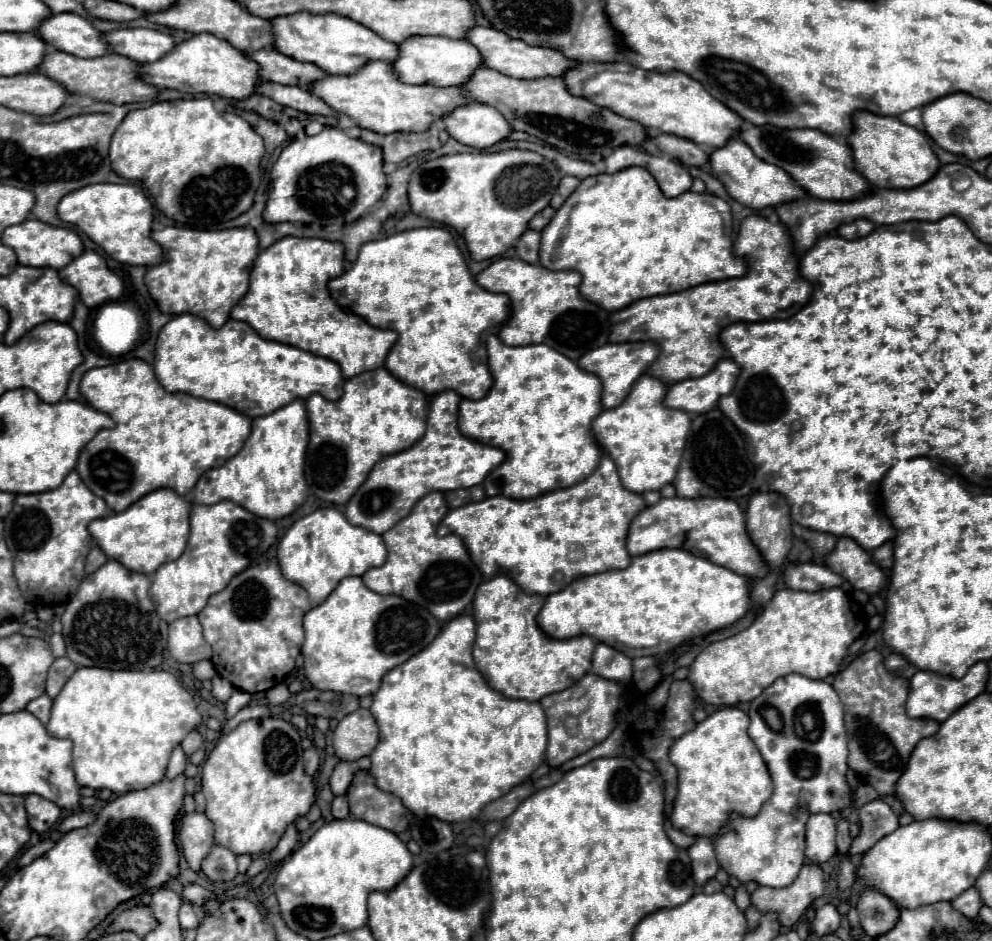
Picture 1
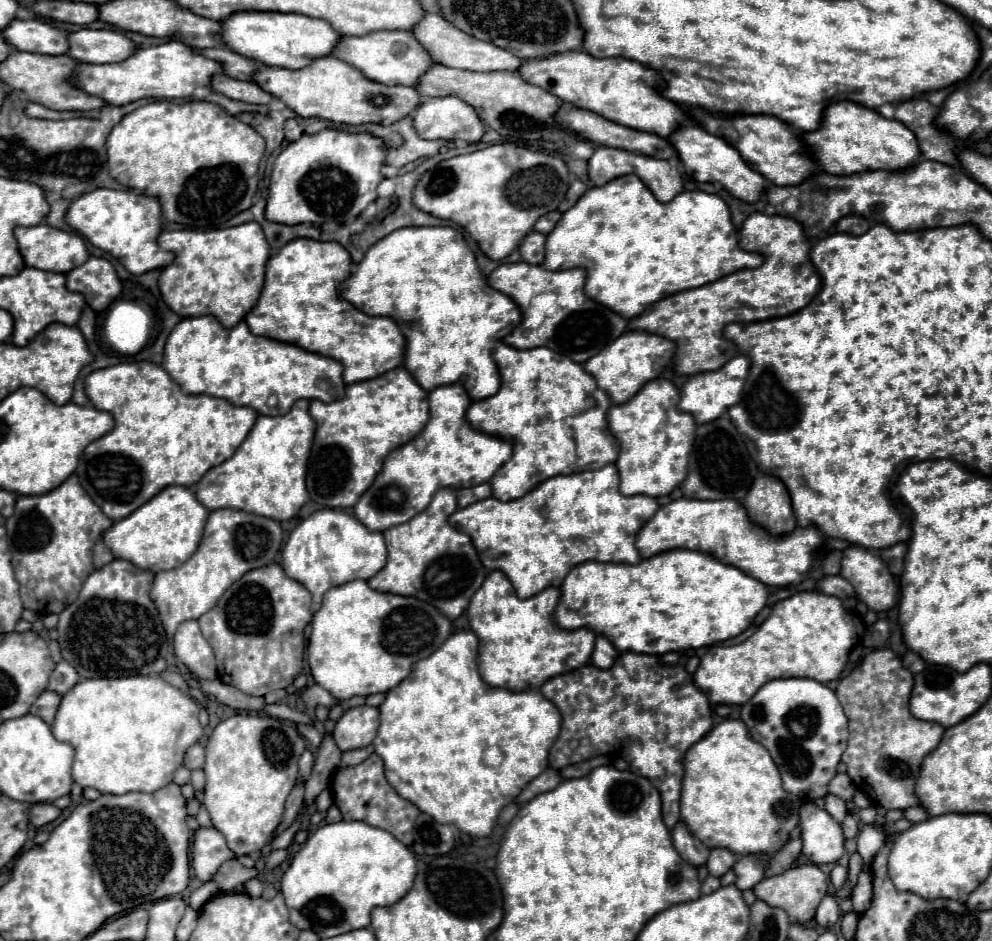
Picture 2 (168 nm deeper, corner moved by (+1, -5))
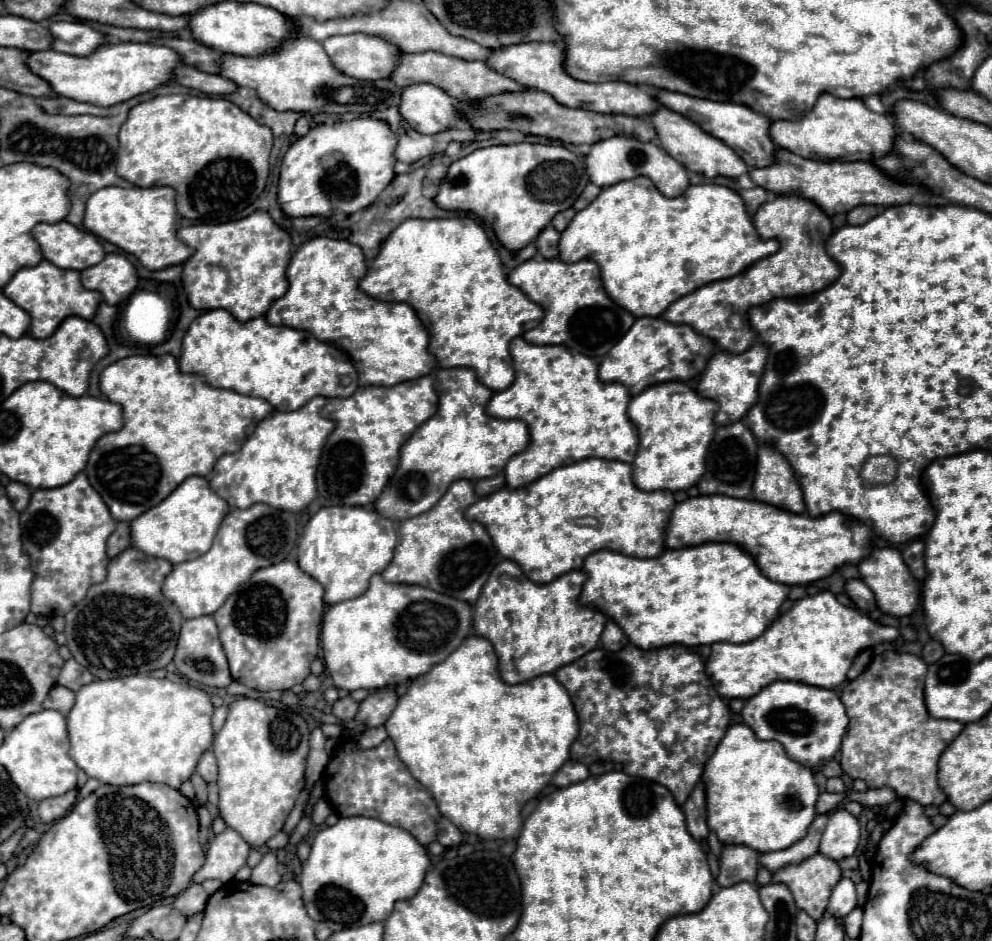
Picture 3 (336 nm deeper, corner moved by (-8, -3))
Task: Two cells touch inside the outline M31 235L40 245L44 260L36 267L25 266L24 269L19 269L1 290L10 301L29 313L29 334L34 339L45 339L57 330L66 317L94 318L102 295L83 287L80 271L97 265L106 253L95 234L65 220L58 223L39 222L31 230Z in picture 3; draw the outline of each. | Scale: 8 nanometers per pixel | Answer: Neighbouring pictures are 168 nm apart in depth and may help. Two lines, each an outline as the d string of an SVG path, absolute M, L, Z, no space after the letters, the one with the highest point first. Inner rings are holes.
M65 220L58 223L39 222L31 230L31 235L40 245L44 260L60 269L80 272L97 265L106 256L95 234Z
M42 260L36 267L25 266L24 269L19 269L1 290L10 301L29 313L28 332L34 339L49 337L66 317L77 316L92 320L102 301L101 293L83 287L80 272L60 269L46 260Z

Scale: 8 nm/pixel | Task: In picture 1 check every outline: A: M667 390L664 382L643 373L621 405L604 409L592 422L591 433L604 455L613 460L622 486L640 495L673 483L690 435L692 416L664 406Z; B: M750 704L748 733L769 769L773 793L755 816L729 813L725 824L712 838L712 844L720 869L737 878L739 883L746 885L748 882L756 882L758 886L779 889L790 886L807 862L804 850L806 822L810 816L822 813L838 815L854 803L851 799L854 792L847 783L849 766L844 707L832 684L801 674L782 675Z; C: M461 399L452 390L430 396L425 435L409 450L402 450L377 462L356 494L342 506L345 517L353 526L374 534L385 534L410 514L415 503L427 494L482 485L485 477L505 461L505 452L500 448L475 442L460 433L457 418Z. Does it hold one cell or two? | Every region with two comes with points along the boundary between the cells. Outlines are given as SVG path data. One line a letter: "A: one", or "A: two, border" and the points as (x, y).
A: one
B: one
C: one

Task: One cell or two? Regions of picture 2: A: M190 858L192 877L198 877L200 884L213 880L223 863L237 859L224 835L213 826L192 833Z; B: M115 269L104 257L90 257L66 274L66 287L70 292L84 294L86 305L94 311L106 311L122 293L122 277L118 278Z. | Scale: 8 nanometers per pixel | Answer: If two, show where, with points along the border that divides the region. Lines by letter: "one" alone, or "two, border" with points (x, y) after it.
A: one
B: one

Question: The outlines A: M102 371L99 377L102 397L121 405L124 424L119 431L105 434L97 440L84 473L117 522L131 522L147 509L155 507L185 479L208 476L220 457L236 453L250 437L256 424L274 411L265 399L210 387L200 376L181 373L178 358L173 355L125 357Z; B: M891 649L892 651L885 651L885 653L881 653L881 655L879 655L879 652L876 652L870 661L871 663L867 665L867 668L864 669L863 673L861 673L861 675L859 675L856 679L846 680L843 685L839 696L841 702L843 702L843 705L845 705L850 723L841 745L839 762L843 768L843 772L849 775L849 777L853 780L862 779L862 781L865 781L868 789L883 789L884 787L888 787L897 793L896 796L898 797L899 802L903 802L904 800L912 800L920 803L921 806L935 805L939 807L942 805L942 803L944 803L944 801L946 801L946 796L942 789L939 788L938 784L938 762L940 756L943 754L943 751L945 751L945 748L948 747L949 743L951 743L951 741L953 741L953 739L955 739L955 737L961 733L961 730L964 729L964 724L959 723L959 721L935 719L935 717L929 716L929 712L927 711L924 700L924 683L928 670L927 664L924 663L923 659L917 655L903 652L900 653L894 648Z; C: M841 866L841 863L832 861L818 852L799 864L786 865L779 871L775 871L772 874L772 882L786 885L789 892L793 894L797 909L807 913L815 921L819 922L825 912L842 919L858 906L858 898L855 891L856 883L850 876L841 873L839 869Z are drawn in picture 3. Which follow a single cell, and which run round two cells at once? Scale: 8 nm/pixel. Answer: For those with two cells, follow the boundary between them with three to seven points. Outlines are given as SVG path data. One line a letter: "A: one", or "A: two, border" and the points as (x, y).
A: one
B: one
C: two, border (843, 875), (830, 892), (826, 911)

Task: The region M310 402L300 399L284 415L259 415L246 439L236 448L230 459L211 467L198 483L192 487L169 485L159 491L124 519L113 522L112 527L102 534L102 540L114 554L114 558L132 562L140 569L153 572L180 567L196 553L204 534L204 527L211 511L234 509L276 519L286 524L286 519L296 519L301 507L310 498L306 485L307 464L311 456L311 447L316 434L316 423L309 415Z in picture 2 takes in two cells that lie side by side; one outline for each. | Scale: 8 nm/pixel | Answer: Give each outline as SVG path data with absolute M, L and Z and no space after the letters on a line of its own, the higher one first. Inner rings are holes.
M300 399L284 415L259 415L246 439L236 448L234 455L211 467L200 481L192 486L199 503L202 503L210 512L227 508L276 519L283 524L286 524L286 519L293 518L294 521L301 507L310 500L306 474L317 426L309 415L309 406L309 400Z
M169 485L128 517L113 522L112 527L102 534L102 540L114 558L130 561L140 569L153 572L169 570L180 567L196 553L210 513L199 503L192 487Z

